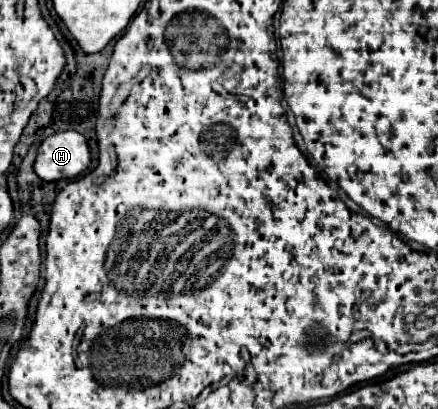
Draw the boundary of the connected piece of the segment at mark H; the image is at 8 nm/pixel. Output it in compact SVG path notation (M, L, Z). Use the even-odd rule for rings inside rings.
M62 131L46 137L38 149L34 171L44 181L76 179L92 163L88 139L78 131Z

